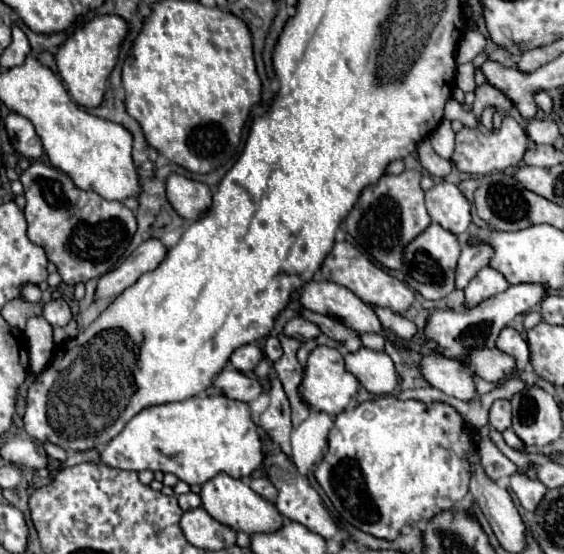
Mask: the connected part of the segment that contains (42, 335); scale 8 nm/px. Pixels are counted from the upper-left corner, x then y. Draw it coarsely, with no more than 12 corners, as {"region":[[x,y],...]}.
{"region":[[43,316],[24,329],[30,373],[54,357],[53,327]]}

